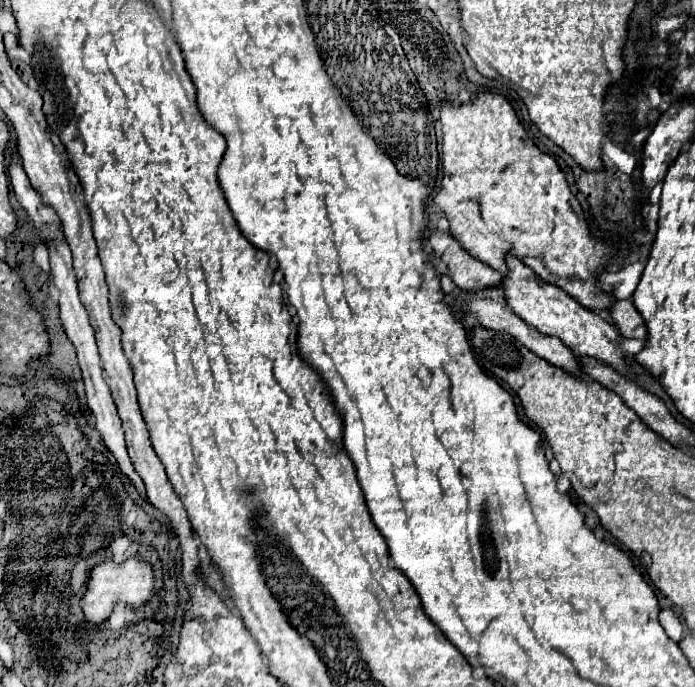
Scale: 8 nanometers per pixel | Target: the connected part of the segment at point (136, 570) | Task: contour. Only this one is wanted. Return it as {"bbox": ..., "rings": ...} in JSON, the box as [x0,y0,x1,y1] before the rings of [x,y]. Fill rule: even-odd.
{"bbox":[82,558,154,624],"rings":[[[130,558],[124,564],[106,560],[92,570],[92,576],[88,580],[88,590],[86,590],[86,596],[82,602],[82,610],[84,610],[86,620],[100,624],[100,622],[108,620],[108,616],[112,614],[116,600],[122,600],[124,604],[130,604],[136,608],[136,606],[148,602],[152,598],[152,594],[154,594],[154,574],[152,574],[150,564],[140,562],[138,558]]]}

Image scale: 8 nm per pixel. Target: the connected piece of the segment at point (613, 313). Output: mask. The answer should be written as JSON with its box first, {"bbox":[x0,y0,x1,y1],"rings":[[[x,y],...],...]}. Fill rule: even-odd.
{"bbox":[610,300,646,338],"rings":[[[632,300],[614,302],[610,308],[610,322],[614,322],[622,338],[646,338],[646,326]]]}

